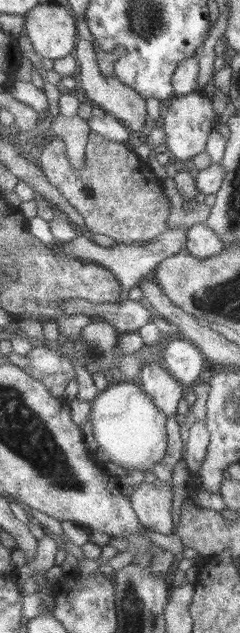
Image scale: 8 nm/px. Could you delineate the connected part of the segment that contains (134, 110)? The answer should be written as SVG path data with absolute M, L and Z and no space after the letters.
M78 37L74 57L80 65L80 80L82 81L80 88L85 91L86 97L94 104L101 106L106 113L121 121L125 127L134 132L134 137L138 140L144 140L144 124L146 124L147 116L145 98L142 98L136 90L130 89L126 85L118 84L114 75L109 78L102 76L96 62L94 47L92 47L90 41Z

